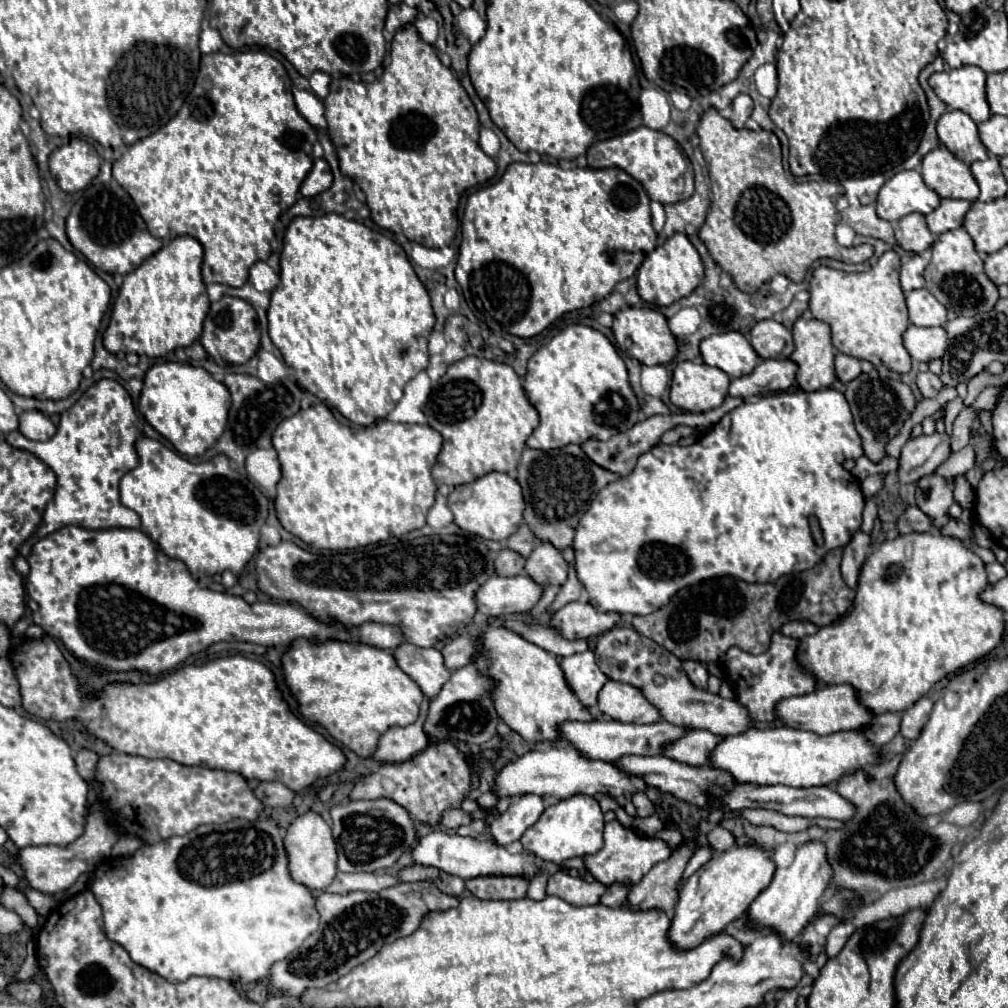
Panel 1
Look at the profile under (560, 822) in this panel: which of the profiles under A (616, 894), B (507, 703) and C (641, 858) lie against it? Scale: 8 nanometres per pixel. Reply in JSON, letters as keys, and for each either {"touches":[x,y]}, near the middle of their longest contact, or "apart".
{"A":"apart","B":"apart","C":{"touches":[602,840]}}

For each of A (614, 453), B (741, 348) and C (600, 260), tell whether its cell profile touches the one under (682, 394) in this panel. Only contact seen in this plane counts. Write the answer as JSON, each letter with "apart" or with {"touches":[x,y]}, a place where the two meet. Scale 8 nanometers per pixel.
{"A":{"touches":[707,410]},"B":{"touches":[716,367]},"C":"apart"}

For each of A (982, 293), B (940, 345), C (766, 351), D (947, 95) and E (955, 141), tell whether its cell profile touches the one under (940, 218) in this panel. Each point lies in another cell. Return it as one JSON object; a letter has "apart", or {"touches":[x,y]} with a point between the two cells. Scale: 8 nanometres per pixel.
{"A":{"touches":[949,230]},"B":"apart","C":"apart","D":"apart","E":"apart"}

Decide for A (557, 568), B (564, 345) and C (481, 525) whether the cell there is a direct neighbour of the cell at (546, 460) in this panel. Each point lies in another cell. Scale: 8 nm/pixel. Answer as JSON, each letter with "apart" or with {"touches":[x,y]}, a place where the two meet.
{"A":{"touches":[552,544]},"B":{"touches":[553,449]},"C":{"touches":[523,495]}}

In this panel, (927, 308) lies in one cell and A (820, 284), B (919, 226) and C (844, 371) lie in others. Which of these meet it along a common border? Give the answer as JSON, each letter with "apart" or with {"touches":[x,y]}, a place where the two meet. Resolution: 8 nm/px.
{"A":{"touches":[906,308]},"B":"apart","C":"apart"}

